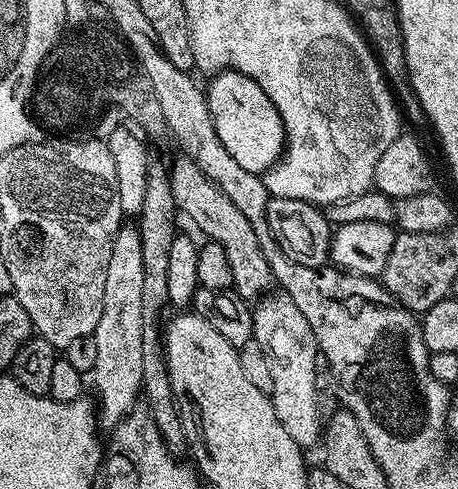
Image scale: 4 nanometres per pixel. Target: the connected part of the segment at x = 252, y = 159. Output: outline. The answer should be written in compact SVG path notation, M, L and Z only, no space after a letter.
M220 71L205 84L208 109L212 113L212 125L216 125L216 137L220 137L220 145L232 153L243 169L248 173L262 175L273 167L282 157L286 146L286 134L280 113L276 113L276 105L252 81L252 77L244 77L244 73Z

